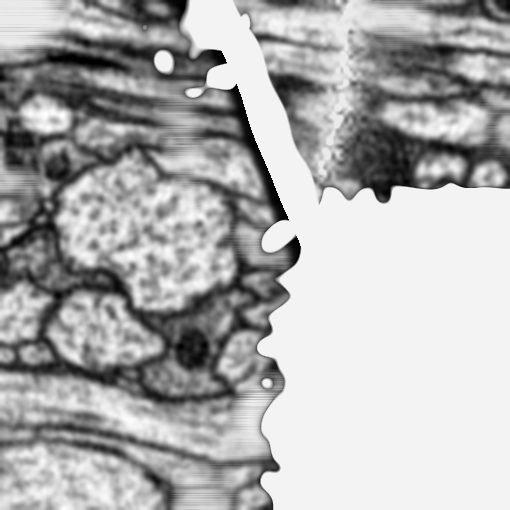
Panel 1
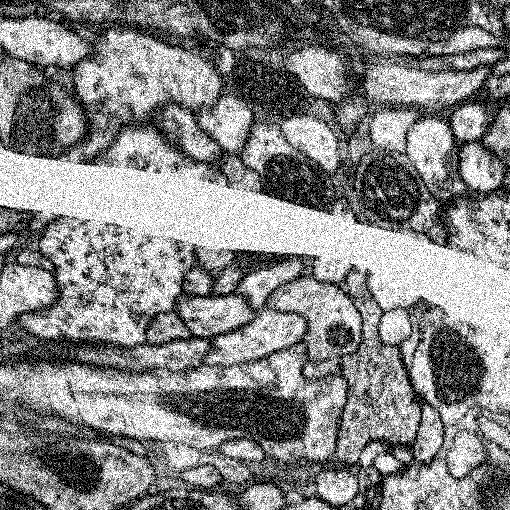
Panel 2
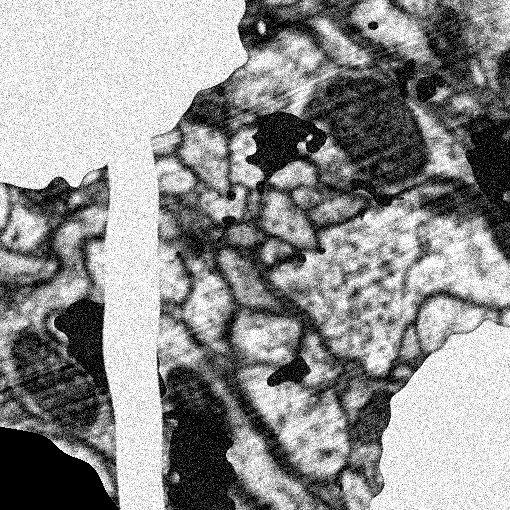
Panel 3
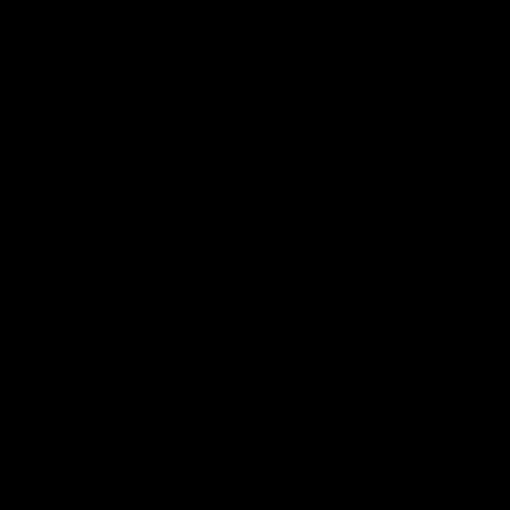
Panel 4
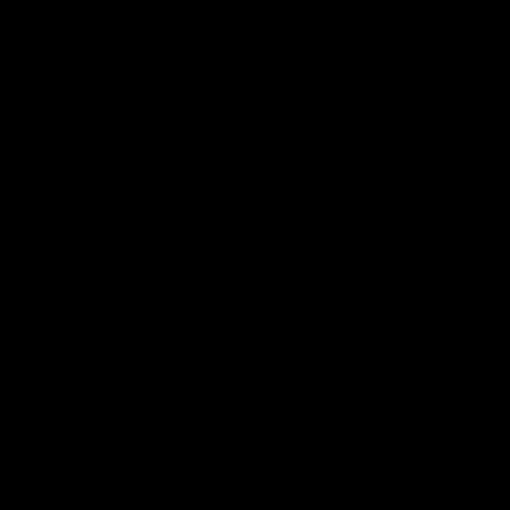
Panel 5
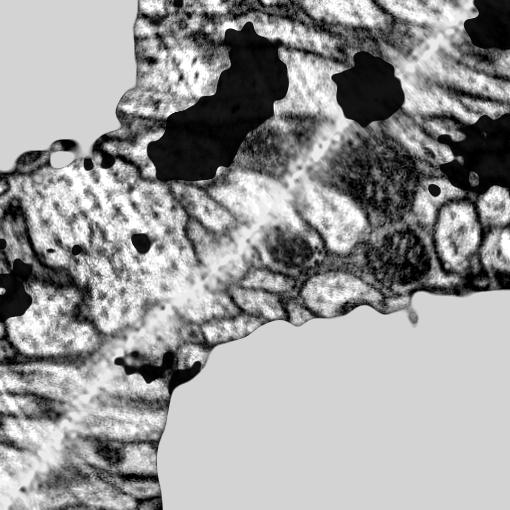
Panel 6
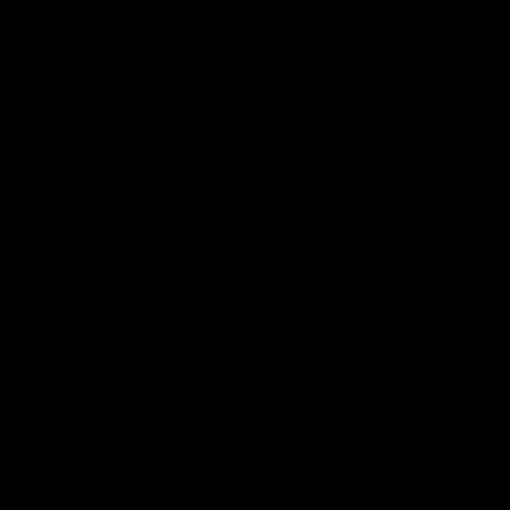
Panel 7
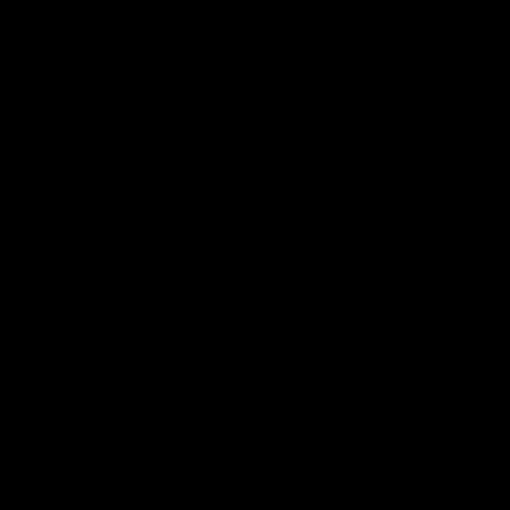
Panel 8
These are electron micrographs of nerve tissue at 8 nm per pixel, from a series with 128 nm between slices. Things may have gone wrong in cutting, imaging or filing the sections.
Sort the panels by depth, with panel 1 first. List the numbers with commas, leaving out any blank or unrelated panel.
1, 6, 2, 3

